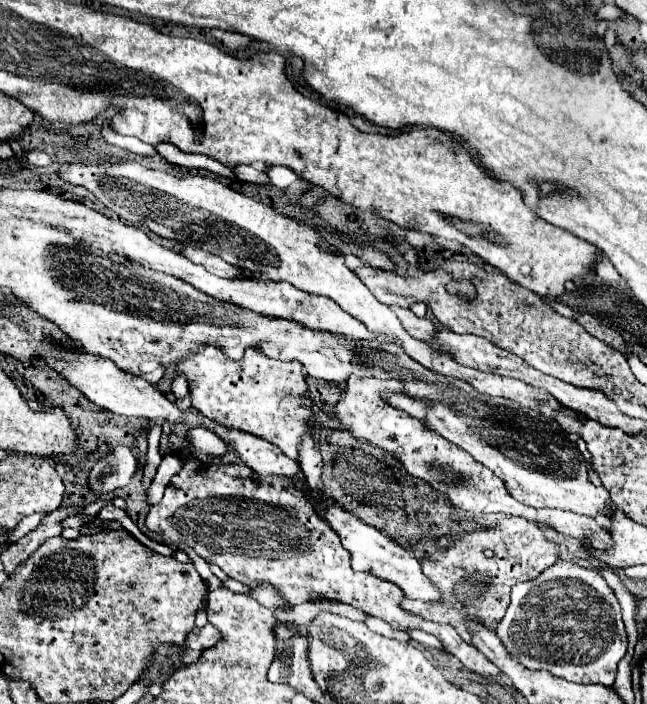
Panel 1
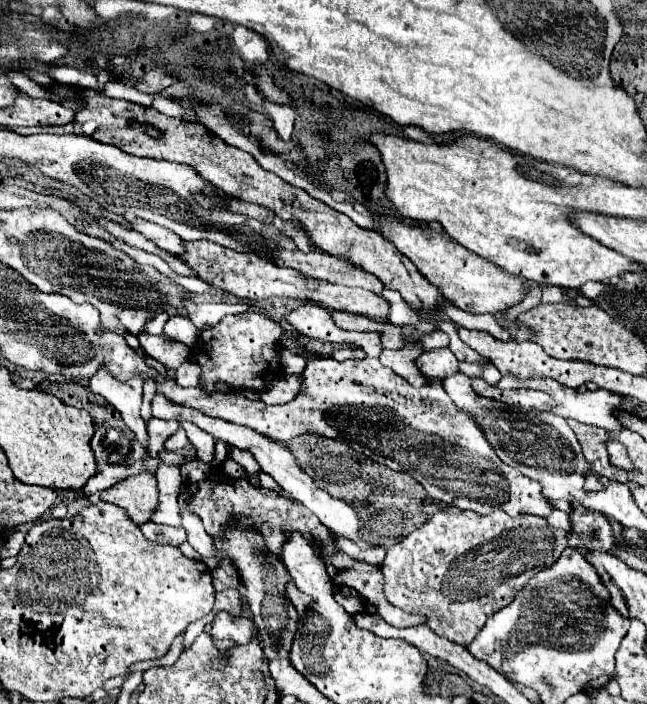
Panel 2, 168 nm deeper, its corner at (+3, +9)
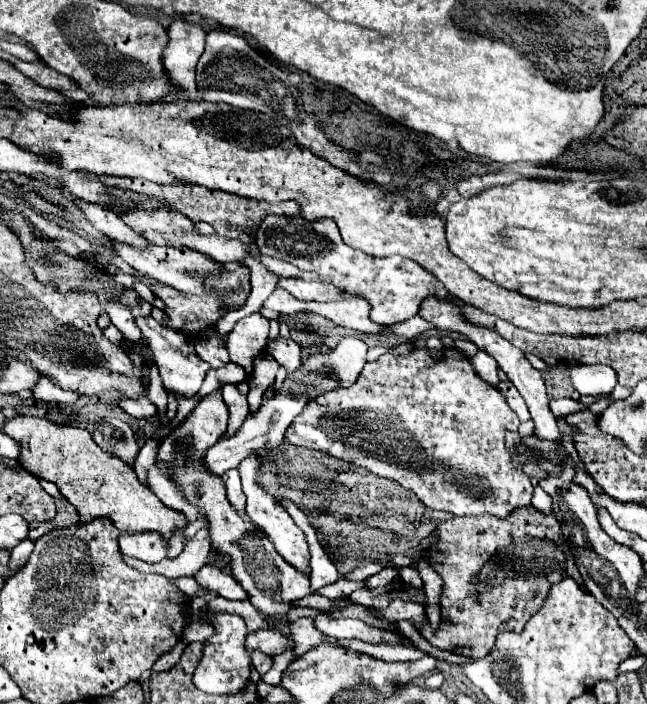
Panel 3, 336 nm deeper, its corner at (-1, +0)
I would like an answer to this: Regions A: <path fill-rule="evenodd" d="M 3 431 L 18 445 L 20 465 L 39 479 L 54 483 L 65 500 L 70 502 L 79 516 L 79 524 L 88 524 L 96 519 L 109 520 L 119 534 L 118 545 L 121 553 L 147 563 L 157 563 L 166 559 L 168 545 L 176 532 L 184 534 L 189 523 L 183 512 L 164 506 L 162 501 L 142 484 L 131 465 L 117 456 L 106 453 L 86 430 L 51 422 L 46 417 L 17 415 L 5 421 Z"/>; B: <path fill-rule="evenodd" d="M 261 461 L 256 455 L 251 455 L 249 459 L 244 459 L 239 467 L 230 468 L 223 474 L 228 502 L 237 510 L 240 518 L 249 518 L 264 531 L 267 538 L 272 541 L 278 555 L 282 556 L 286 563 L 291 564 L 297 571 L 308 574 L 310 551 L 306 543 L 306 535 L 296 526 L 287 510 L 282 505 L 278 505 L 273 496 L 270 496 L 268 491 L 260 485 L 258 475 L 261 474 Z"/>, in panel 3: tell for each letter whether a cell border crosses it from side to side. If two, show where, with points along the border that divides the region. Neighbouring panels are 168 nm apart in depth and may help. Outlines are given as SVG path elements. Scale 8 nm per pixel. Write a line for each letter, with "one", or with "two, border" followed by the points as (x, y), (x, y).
A: two, border (119, 535), (154, 531), (167, 546)
B: two, border (237, 468), (241, 478), (241, 489), (245, 497), (244, 512), (249, 517)

